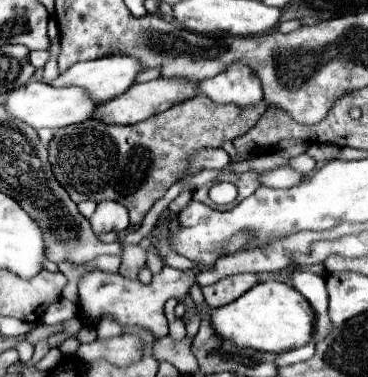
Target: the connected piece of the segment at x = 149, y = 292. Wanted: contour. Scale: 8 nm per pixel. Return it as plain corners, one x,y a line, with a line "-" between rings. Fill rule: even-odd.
163,267
159,275
153,277
149,285
143,285
141,281
131,281
121,277
119,273
105,273
105,271
91,271
87,273
79,283
79,297
81,297
81,315
89,317
91,321
97,321
105,315
113,315
123,325
141,325
149,331
153,331
157,337
165,337
167,331
167,319
163,315
163,305
167,299
185,299
191,285
197,281
195,271
179,271
173,267

